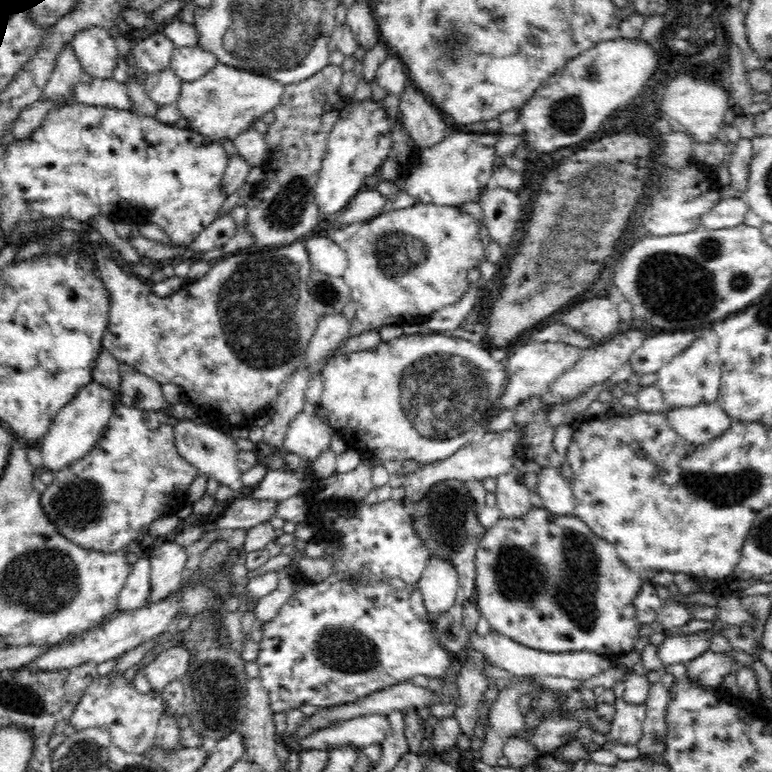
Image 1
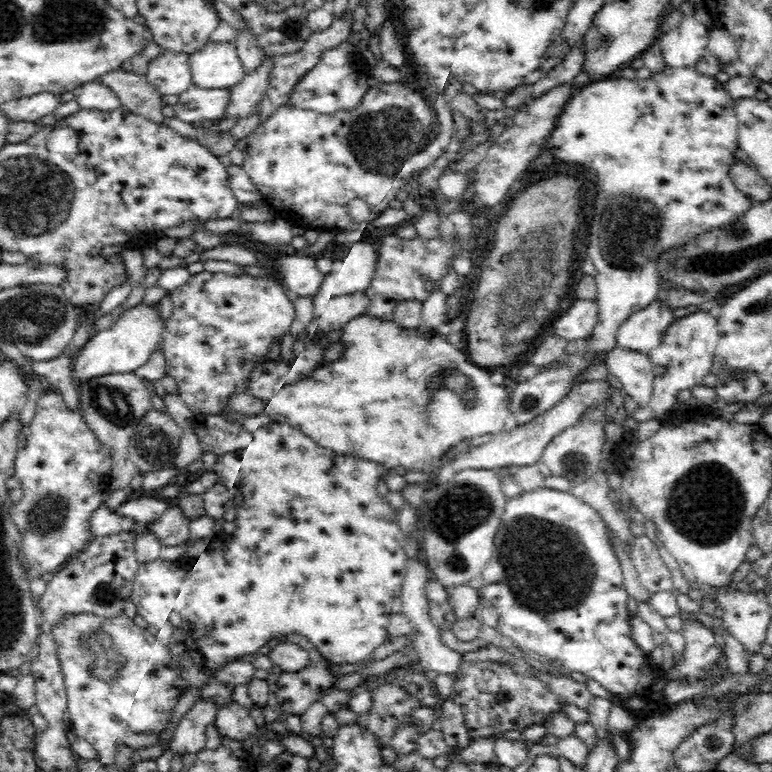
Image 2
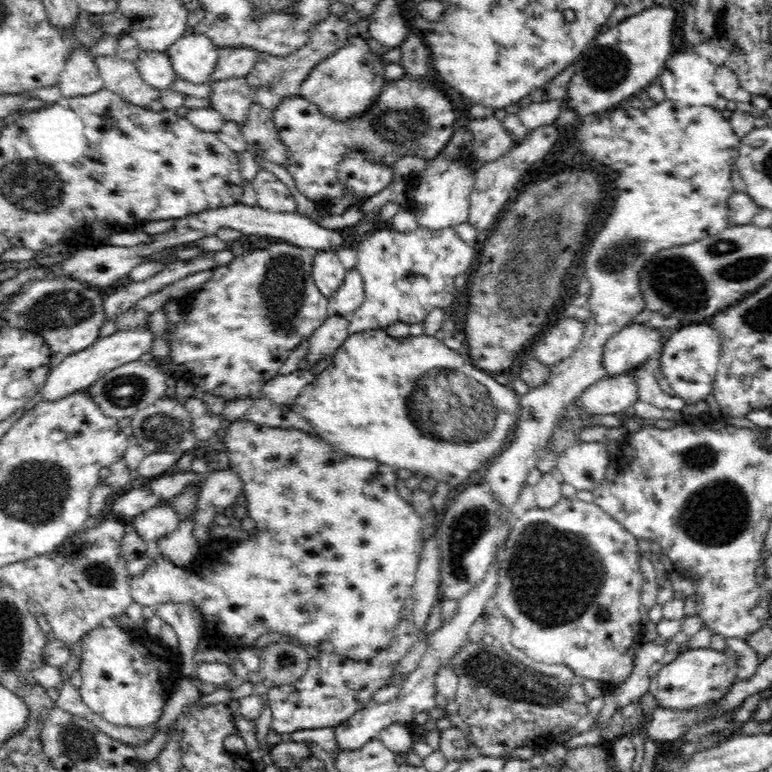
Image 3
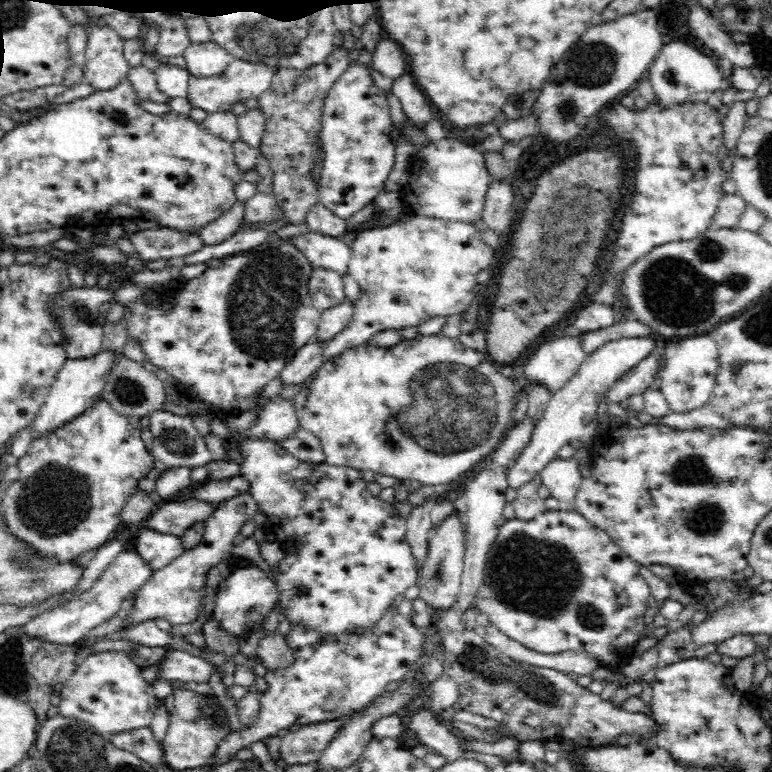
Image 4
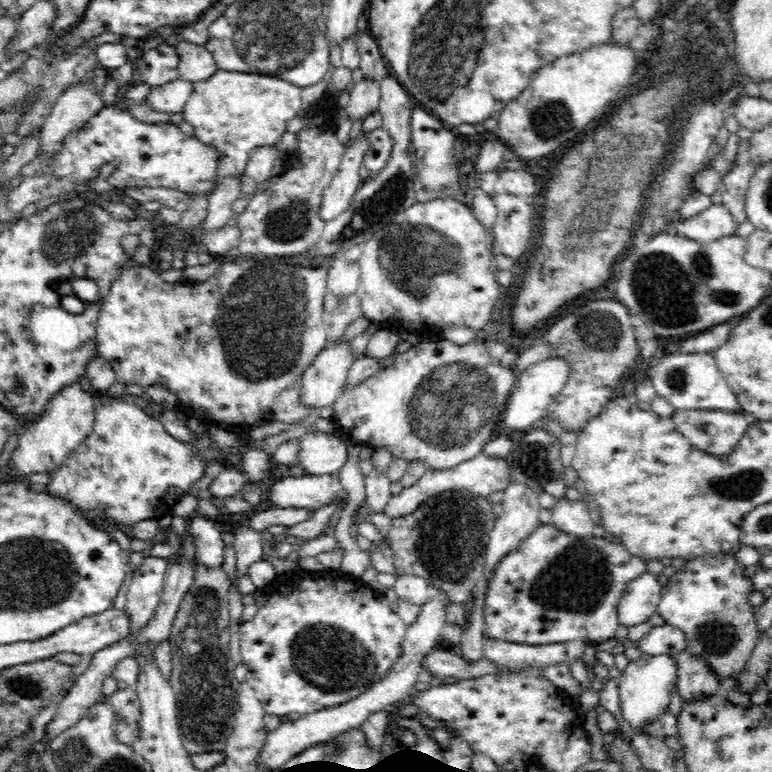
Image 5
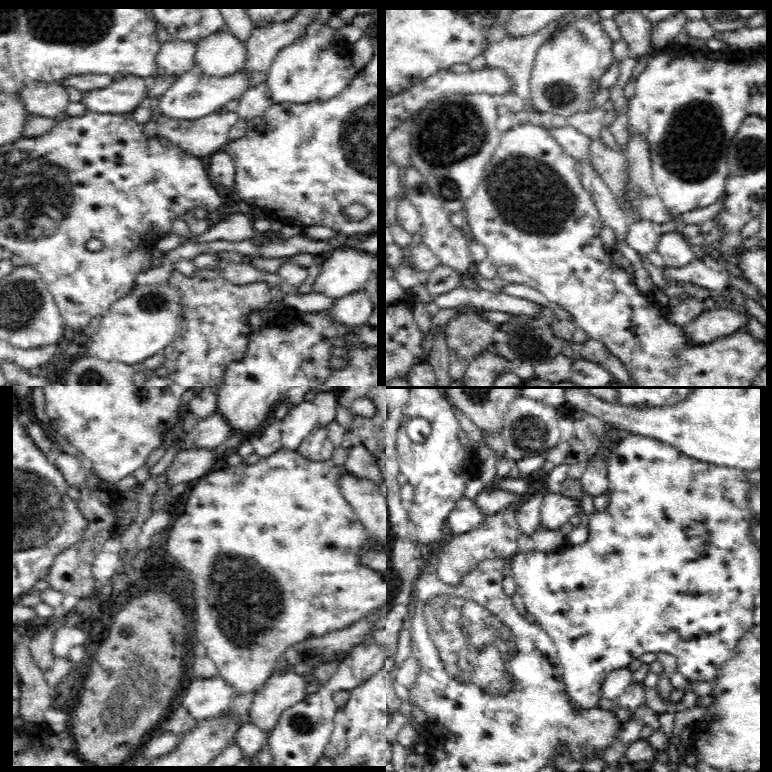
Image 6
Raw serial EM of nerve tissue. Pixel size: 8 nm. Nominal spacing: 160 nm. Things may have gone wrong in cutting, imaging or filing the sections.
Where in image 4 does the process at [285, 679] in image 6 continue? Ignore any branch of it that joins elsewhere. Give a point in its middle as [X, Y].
[572, 414]

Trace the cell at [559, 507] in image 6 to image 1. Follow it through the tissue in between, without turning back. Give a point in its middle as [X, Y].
[169, 561]

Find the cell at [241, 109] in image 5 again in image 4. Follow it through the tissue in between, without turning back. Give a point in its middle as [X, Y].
[242, 80]

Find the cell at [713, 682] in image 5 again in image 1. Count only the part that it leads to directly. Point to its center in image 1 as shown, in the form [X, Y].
[709, 671]

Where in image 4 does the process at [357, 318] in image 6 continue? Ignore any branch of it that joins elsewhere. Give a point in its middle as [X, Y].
[312, 357]

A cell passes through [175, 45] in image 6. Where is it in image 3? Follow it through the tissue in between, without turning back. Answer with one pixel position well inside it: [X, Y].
[155, 67]

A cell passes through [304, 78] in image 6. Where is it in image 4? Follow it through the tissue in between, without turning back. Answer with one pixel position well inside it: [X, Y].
[358, 158]

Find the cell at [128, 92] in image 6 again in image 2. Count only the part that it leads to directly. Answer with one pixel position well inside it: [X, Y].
[92, 97]

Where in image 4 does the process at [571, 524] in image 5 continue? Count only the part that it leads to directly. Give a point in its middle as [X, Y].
[562, 477]

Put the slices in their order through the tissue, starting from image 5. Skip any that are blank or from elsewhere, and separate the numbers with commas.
5, 1, 4, 3, 2, 6

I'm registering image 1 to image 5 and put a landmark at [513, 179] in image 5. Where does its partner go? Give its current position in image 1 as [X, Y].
[516, 182]

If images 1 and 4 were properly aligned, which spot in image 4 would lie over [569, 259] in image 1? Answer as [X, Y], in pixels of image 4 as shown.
[569, 266]

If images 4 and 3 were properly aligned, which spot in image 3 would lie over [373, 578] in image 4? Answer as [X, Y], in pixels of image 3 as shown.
[385, 575]

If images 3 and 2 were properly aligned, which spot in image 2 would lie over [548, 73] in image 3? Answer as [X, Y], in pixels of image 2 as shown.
[535, 62]

